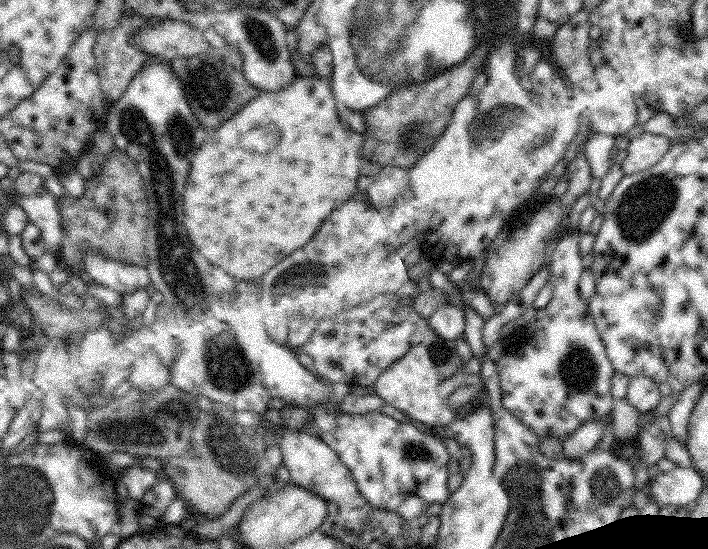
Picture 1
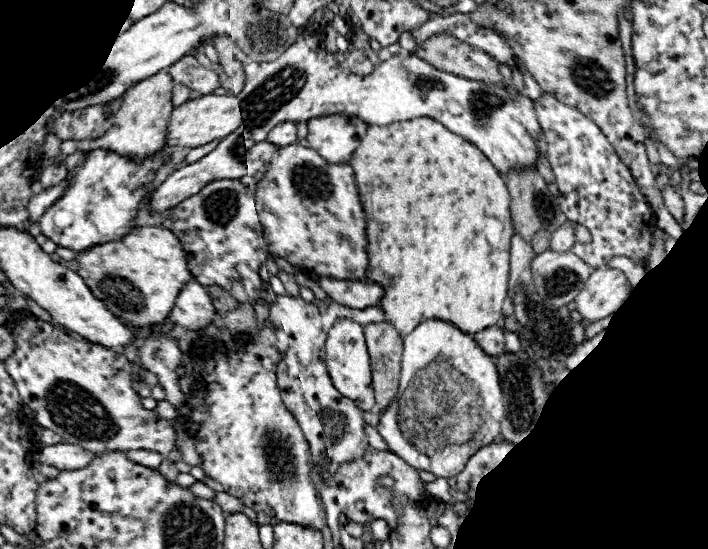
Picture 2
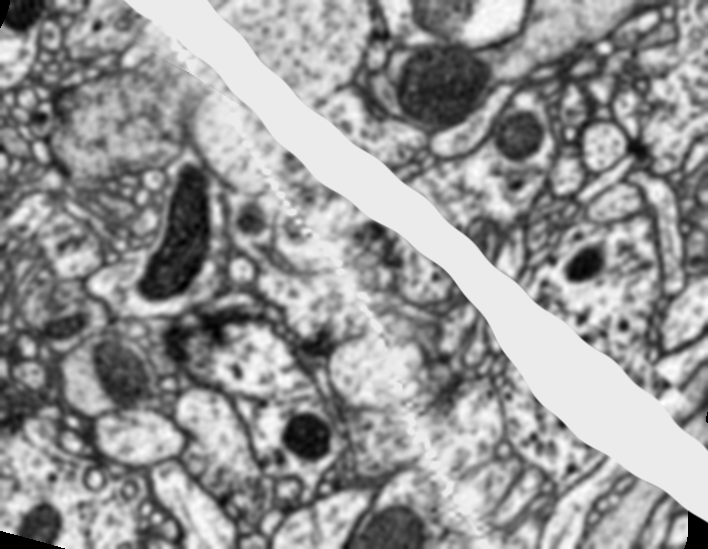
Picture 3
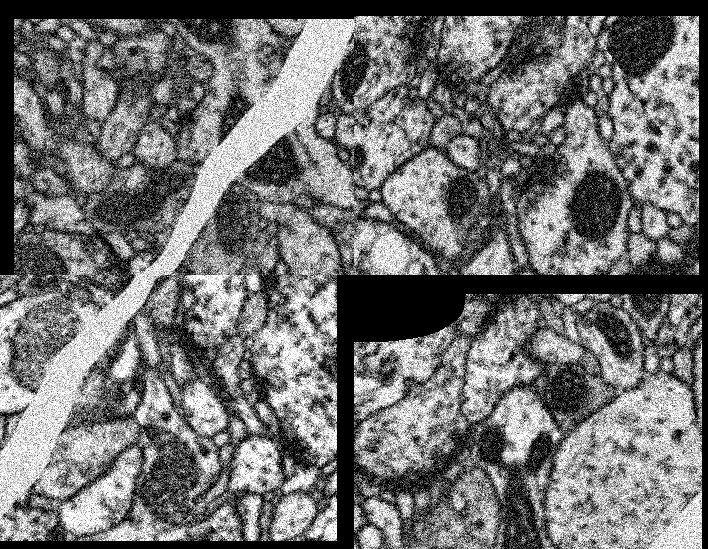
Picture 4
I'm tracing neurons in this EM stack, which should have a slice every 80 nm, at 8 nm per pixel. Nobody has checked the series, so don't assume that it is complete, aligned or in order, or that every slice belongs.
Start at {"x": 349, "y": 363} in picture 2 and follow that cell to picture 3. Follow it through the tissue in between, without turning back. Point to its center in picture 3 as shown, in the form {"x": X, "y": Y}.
{"x": 463, "y": 138}

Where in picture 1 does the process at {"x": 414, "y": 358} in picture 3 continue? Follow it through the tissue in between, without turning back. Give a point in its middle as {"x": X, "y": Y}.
{"x": 447, "y": 321}

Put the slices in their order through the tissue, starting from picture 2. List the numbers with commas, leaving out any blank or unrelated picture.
2, 4, 1, 3

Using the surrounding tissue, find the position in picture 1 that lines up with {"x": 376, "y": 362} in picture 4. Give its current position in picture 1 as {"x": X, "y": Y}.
{"x": 4, "y": 46}

